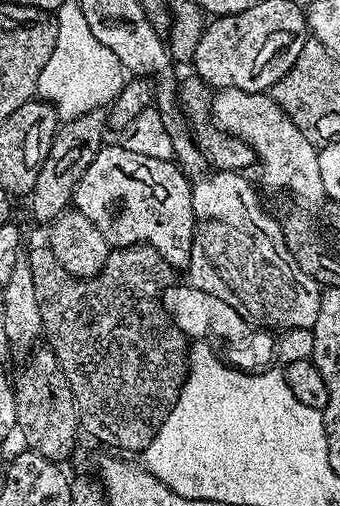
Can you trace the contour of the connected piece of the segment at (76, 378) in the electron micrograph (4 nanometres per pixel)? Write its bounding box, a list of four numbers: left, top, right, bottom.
[25,245,189,455]

